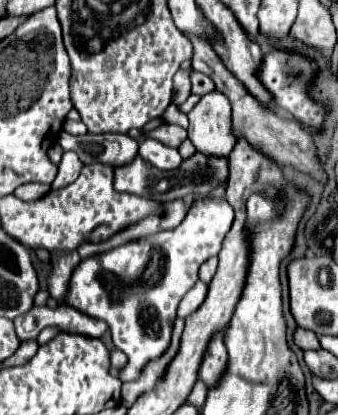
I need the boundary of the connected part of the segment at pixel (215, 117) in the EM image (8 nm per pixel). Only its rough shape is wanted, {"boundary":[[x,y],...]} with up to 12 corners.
{"boundary":[[213,90],[189,112],[189,140],[225,158],[237,144],[227,96]]}

